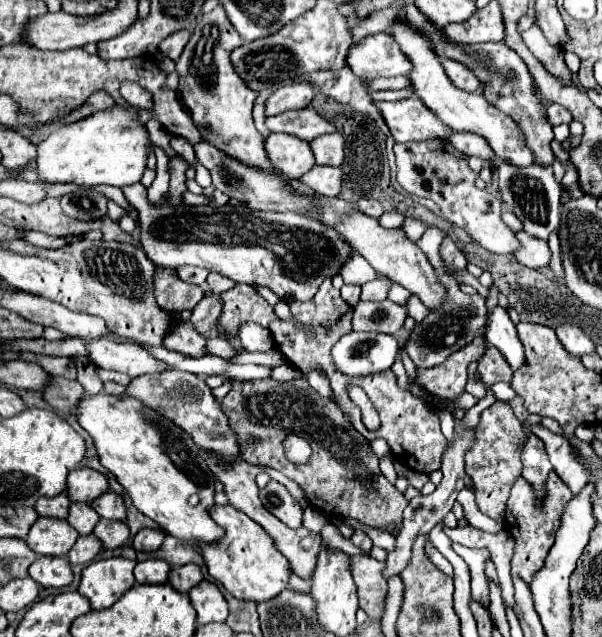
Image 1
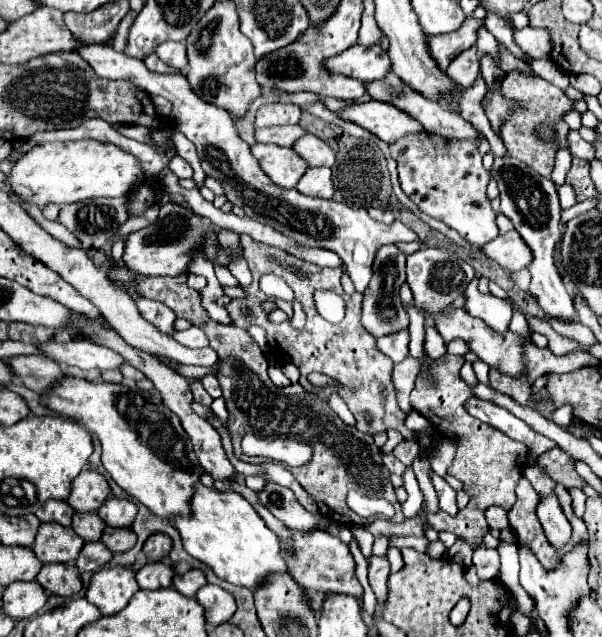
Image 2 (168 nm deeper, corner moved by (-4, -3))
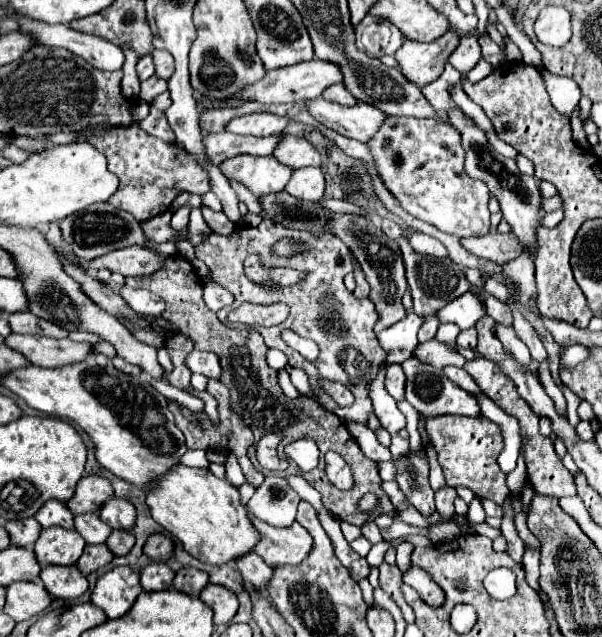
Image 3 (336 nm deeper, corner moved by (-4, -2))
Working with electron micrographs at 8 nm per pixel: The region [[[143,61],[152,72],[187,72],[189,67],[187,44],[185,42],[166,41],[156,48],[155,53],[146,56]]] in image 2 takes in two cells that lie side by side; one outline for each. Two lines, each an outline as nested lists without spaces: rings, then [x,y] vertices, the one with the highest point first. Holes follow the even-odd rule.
[[[166,41],[156,48],[155,54],[158,55],[164,65],[171,67],[174,72],[188,71],[189,63],[187,60],[187,44],[185,42]]]
[[[151,53],[151,55],[146,56],[146,59],[143,59],[144,64],[147,66],[149,70],[152,72],[158,72],[158,73],[173,73],[174,70],[171,69],[168,65],[164,65],[162,63],[162,60],[158,58],[158,55],[155,53]]]

